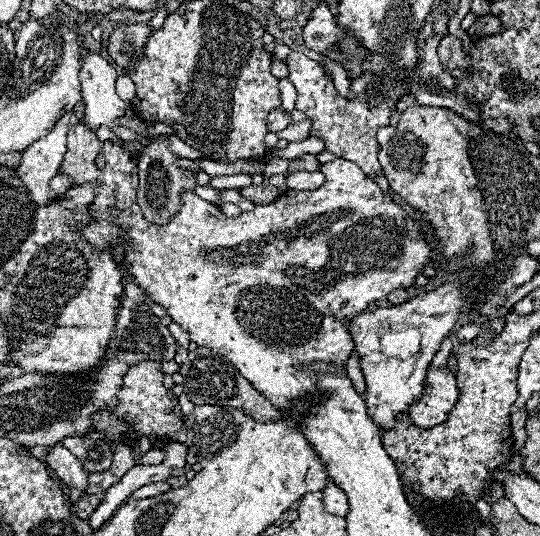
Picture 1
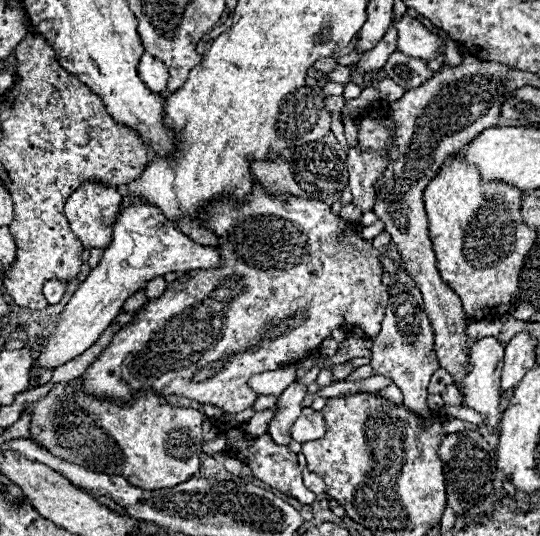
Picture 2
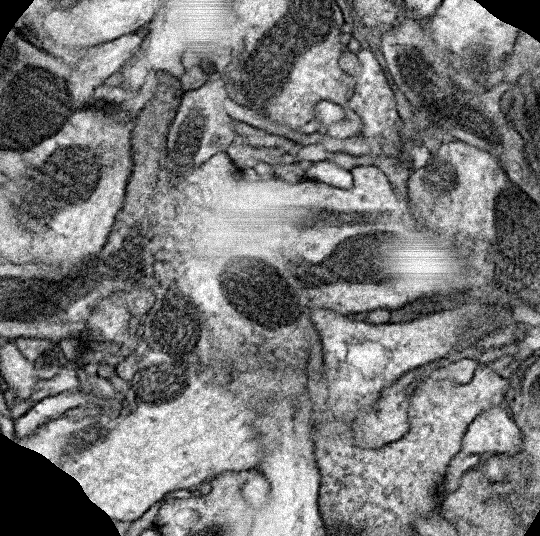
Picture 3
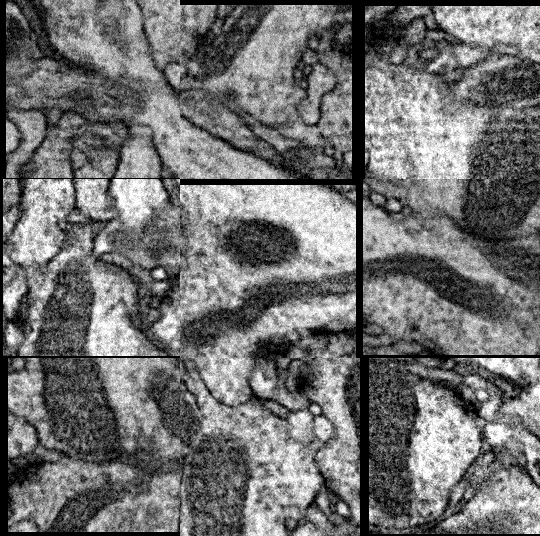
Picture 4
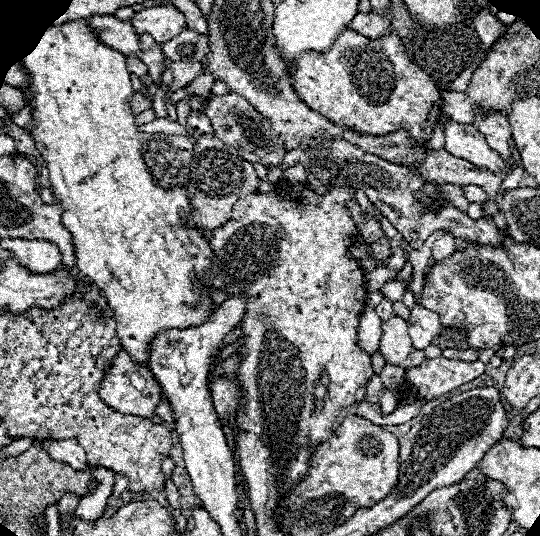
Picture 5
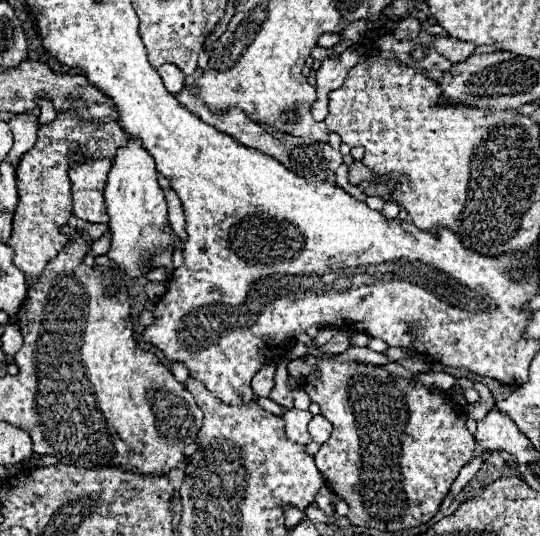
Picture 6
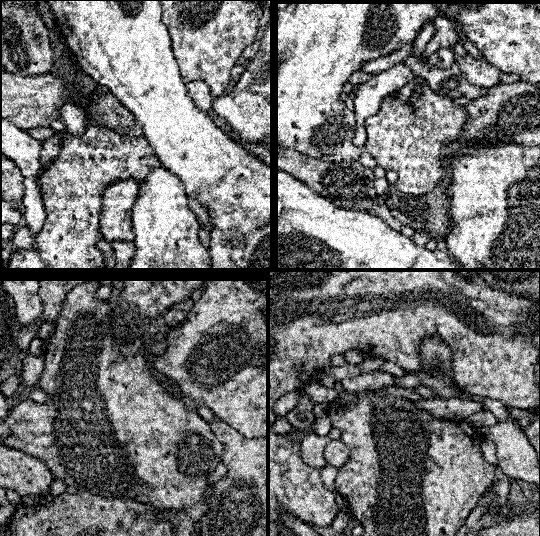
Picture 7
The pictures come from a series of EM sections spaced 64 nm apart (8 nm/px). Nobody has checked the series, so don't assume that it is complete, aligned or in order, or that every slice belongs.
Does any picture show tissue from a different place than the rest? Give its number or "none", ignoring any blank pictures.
none

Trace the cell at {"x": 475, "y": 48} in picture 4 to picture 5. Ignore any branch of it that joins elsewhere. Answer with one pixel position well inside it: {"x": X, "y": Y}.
{"x": 163, "y": 22}

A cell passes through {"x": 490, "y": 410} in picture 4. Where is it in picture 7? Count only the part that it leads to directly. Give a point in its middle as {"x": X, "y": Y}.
{"x": 498, "y": 408}

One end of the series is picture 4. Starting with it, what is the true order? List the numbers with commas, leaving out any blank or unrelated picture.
4, 6, 7, 1, 3, 2, 5

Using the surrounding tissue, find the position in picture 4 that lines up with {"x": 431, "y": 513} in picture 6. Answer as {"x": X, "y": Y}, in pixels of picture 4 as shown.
{"x": 439, "y": 511}

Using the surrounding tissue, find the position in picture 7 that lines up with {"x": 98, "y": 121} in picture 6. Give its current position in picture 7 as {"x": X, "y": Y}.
{"x": 128, "y": 137}

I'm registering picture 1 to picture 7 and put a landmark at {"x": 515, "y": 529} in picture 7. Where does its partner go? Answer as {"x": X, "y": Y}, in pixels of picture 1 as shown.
{"x": 114, "y": 6}

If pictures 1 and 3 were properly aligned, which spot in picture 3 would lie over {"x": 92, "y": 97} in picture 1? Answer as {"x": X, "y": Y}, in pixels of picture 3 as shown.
{"x": 159, "y": 25}

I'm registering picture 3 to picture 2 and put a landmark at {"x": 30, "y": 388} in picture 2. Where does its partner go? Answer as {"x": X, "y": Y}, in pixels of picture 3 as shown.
{"x": 536, "y": 302}

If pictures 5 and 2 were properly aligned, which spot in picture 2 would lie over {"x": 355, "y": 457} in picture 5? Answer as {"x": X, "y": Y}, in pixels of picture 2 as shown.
{"x": 163, "y": 446}

